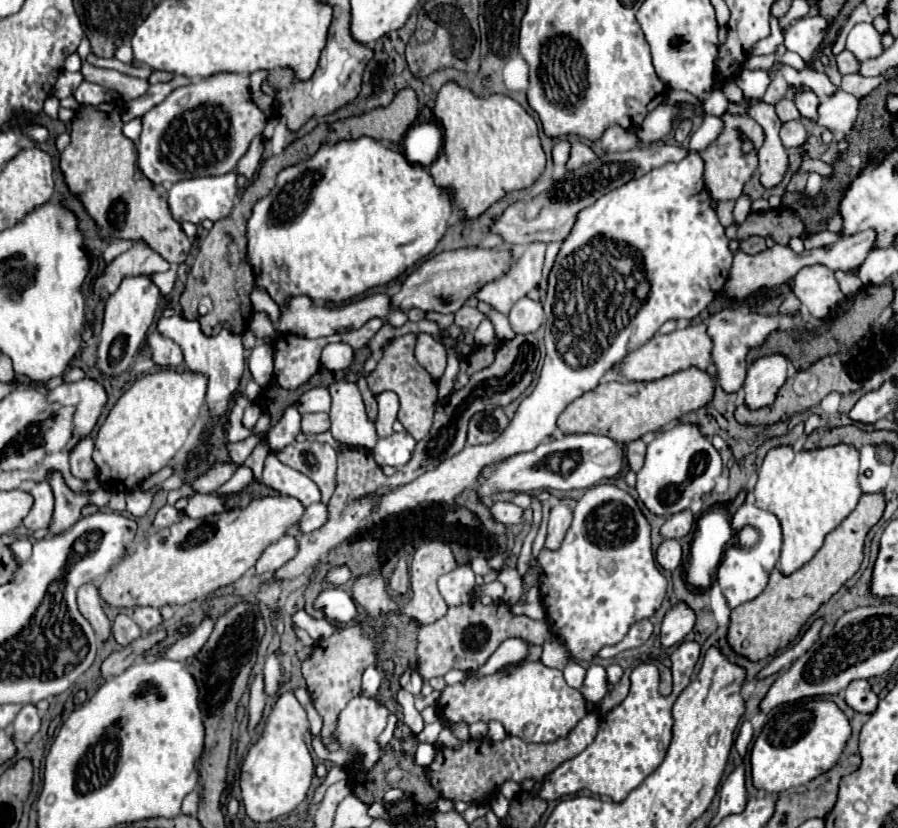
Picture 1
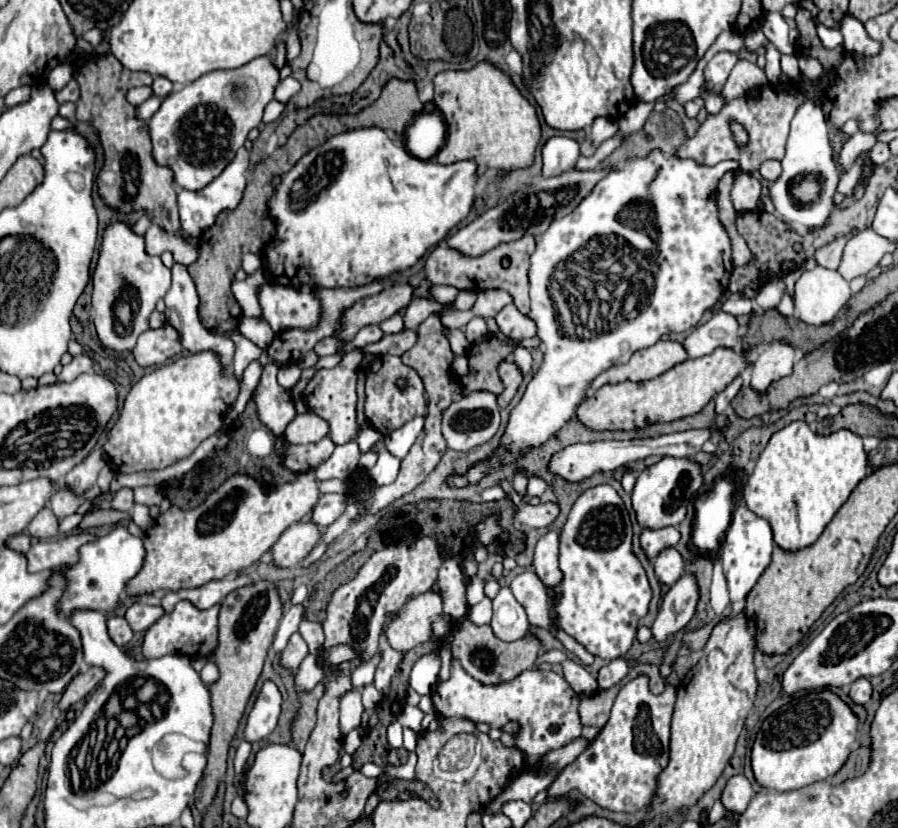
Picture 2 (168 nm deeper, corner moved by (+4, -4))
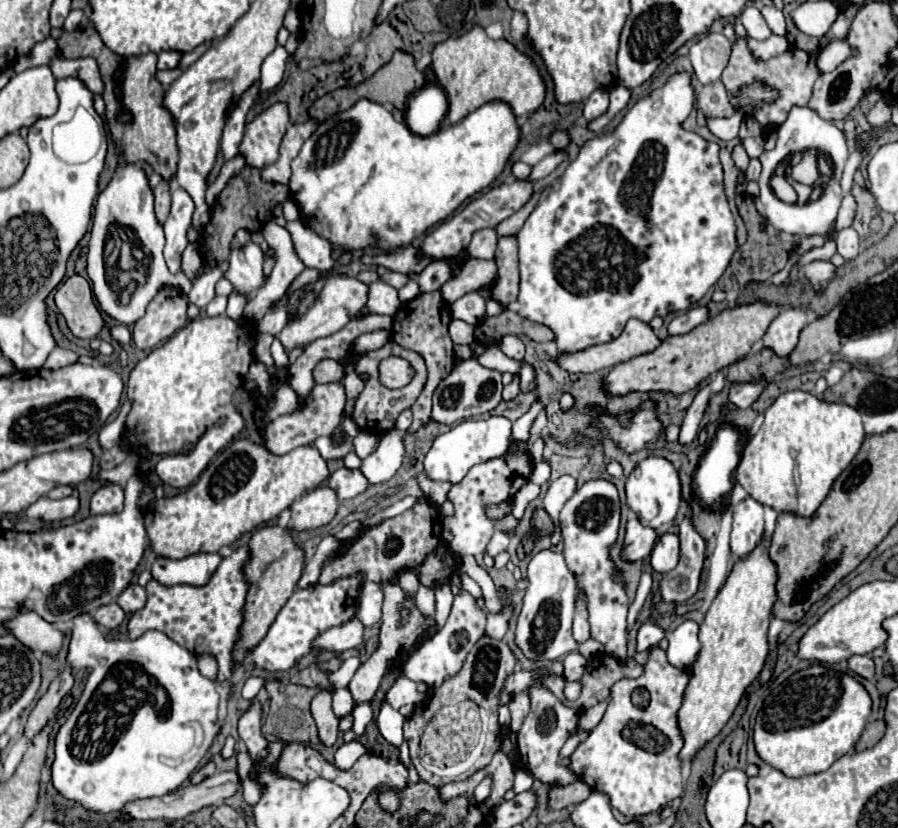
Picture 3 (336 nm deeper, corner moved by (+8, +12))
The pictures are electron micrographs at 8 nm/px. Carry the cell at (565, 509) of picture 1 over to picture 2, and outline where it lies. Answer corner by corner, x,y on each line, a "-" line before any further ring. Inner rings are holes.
551,530
537,542
535,558
533,558
533,568
545,586
553,586
561,582
557,556
559,556
559,534

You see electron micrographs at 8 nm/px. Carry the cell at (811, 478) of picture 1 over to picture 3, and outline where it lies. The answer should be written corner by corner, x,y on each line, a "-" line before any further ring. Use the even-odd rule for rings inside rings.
783,392
767,410
759,432
747,442
735,478
751,498
777,512
813,516
833,480
849,466
865,430
861,414
847,404
825,402
811,392

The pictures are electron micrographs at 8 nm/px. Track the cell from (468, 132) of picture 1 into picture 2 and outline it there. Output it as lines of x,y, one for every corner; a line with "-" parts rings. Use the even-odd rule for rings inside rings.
481,62
467,72
441,72
433,80
435,104
447,124
447,142
437,152
439,164
475,160
477,174
499,170
501,176
529,168
541,140
535,108
519,94
507,74
493,64

